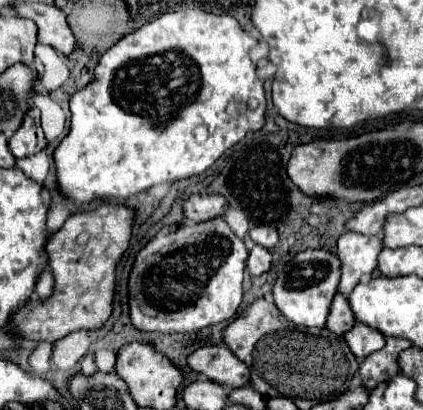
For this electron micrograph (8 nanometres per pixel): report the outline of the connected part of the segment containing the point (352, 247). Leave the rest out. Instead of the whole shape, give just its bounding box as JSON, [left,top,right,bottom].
[333,233,383,293]

